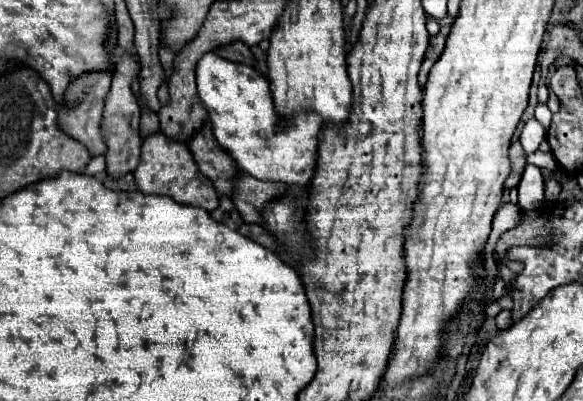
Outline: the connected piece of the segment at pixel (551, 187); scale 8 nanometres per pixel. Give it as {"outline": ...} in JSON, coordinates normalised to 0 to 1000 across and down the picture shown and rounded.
{"outline":[[[943,439],[943,444],[937,449],[933,489],[937,489],[940,504],[954,504],[954,499],[957,499],[957,484],[961,484],[961,459],[957,459],[957,449],[954,449],[950,439]]]}

